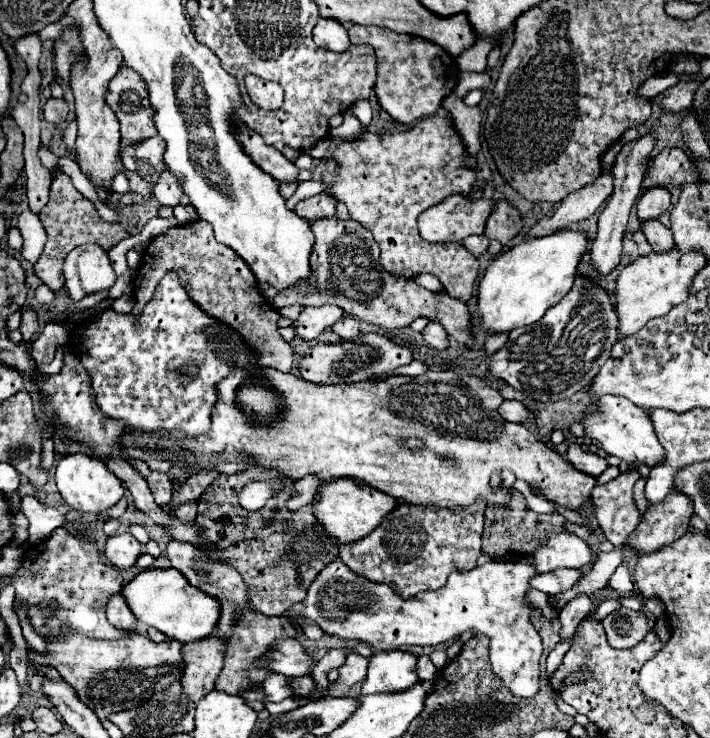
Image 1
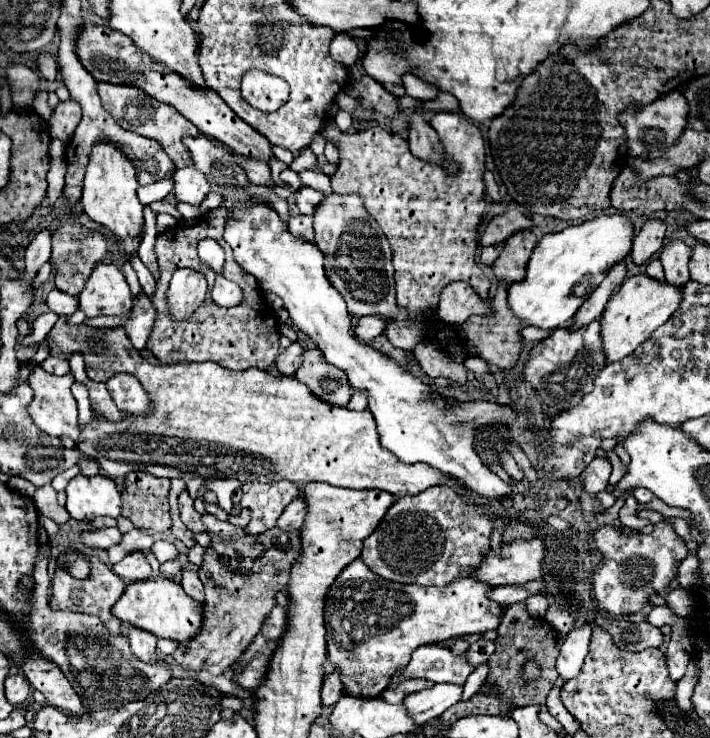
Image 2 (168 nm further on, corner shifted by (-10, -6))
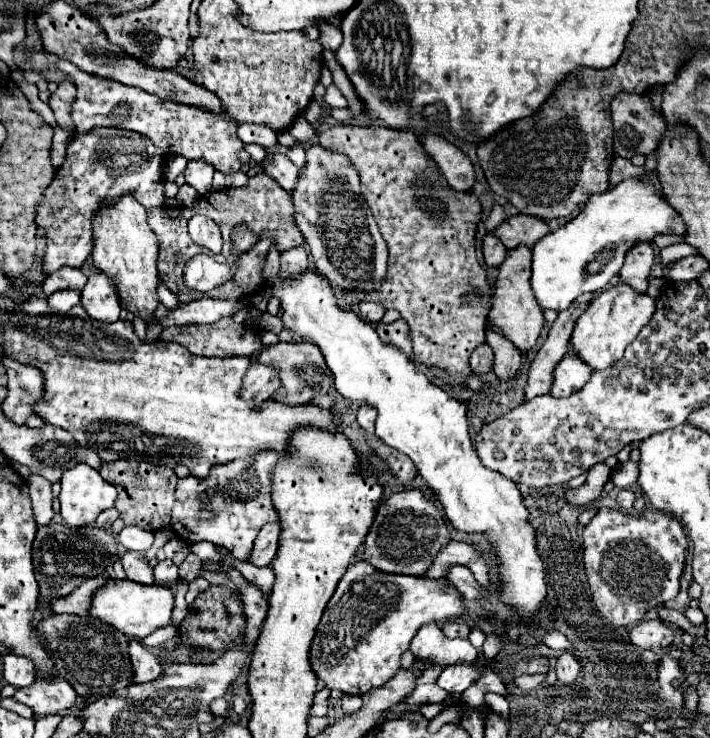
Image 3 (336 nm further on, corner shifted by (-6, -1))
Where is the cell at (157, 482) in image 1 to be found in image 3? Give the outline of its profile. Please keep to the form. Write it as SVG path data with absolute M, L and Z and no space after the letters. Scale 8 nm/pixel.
M119 459L113 463L103 463L99 473L119 491L115 509L119 511L125 525L137 525L147 531L155 531L163 525L169 525L173 509L173 493L179 481L171 467L155 467L149 463L133 463L127 459Z

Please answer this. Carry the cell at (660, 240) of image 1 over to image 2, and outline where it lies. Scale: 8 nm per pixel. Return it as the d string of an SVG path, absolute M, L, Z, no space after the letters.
M671 240L663 246L661 264L665 268L665 280L671 286L681 286L689 280L689 268L687 268L689 258L691 258L691 250L681 240Z

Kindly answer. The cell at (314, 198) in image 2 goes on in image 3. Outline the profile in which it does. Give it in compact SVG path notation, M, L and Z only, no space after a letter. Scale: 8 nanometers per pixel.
M273 153L273 161L265 165L265 173L271 179L275 179L289 195L293 193L299 179L299 167L295 167L287 155L279 155L279 153Z

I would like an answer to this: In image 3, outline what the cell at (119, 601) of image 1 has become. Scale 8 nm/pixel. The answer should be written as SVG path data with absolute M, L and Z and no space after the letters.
M131 639L129 641L129 655L131 655L131 663L133 663L133 671L135 671L135 683L147 683L153 681L155 677L159 677L163 673L163 659L155 653L151 653L141 641Z

